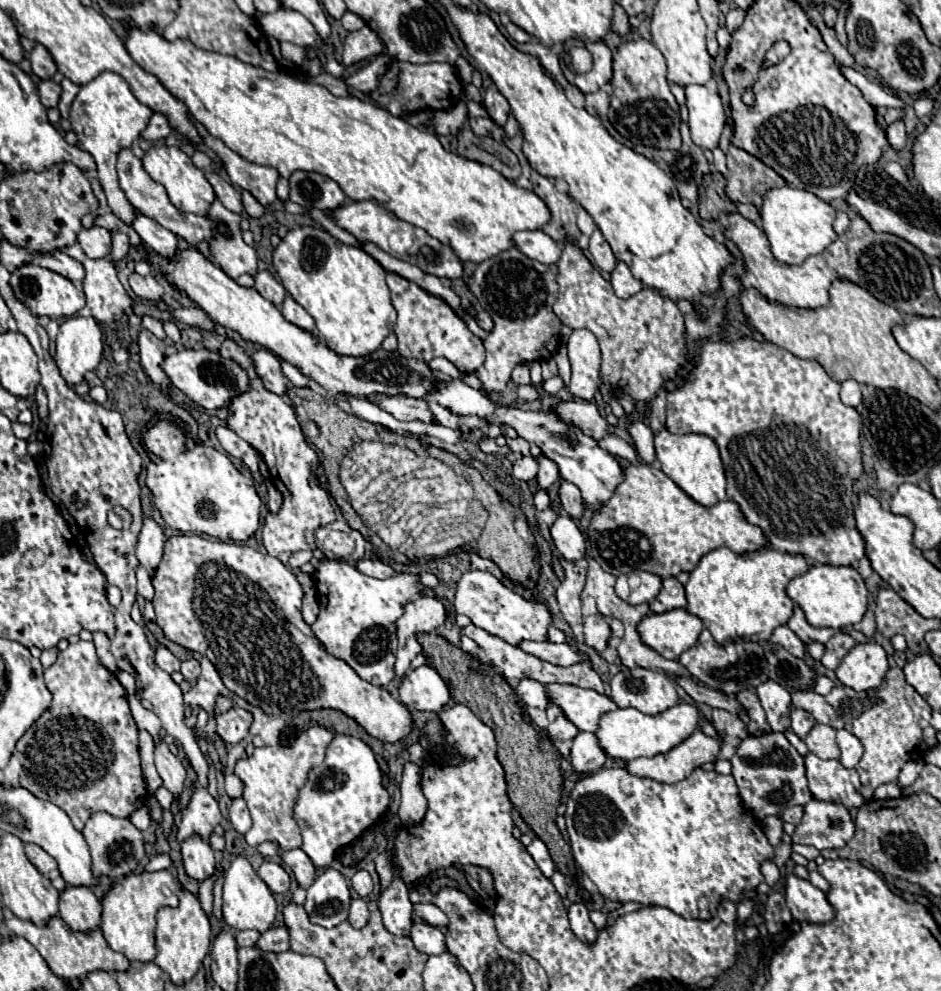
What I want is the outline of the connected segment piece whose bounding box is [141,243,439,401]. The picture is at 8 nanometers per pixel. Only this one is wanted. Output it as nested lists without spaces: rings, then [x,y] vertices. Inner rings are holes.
[[[141,243],[141,249],[147,253],[147,263],[153,267],[153,271],[161,275],[171,287],[185,293],[213,321],[239,333],[245,341],[273,351],[279,359],[289,361],[291,365],[301,369],[305,377],[315,381],[333,397],[349,395],[367,401],[373,393],[401,393],[405,397],[425,399],[425,393],[429,393],[429,385],[433,385],[433,381],[437,381],[439,377],[435,375],[435,371],[429,369],[425,361],[409,357],[405,357],[403,373],[403,355],[397,351],[377,349],[365,357],[343,357],[333,353],[327,345],[317,341],[313,333],[305,333],[305,329],[285,321],[281,311],[271,301],[265,301],[257,289],[237,285],[221,267],[215,267],[203,253],[193,247],[177,249],[177,257],[173,257],[173,261],[161,261],[161,257],[153,257],[153,253],[149,253],[149,245],[145,243]]]

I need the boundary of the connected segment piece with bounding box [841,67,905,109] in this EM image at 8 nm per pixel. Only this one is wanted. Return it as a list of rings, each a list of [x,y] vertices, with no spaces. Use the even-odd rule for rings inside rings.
[[[841,67],[841,73],[845,75],[845,79],[847,79],[849,83],[853,83],[853,85],[863,93],[865,101],[867,101],[869,105],[873,105],[875,109],[877,109],[877,107],[897,107],[897,109],[903,109],[903,107],[905,107],[905,103],[903,103],[897,95],[887,93],[883,87],[879,87],[879,85],[873,83],[873,81],[869,81],[869,79],[867,79],[865,75],[861,75],[859,71],[855,71],[855,69],[851,69],[851,67]]]

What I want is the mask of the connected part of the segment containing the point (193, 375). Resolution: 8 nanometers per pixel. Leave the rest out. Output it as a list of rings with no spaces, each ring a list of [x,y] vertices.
[[[189,349],[189,351],[169,355],[161,363],[161,369],[165,369],[165,375],[171,379],[171,383],[177,389],[181,389],[191,401],[205,407],[207,411],[227,405],[235,393],[245,391],[249,387],[247,375],[237,363],[227,361],[227,359],[219,357],[217,351],[209,351],[209,349],[199,349],[199,351]]]

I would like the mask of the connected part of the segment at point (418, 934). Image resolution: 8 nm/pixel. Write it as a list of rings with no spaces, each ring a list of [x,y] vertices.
[[[423,921],[413,923],[409,937],[413,939],[415,947],[425,955],[441,955],[445,951],[443,933],[429,923],[423,923]]]

